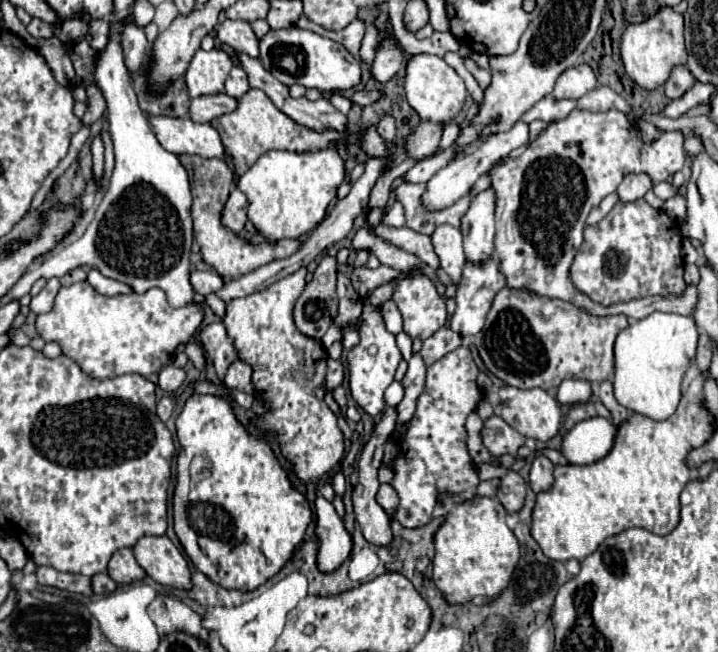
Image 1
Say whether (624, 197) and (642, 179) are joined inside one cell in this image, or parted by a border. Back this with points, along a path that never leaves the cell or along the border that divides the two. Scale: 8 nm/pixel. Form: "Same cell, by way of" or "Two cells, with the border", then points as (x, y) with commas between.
Same cell, by way of (635, 190)

